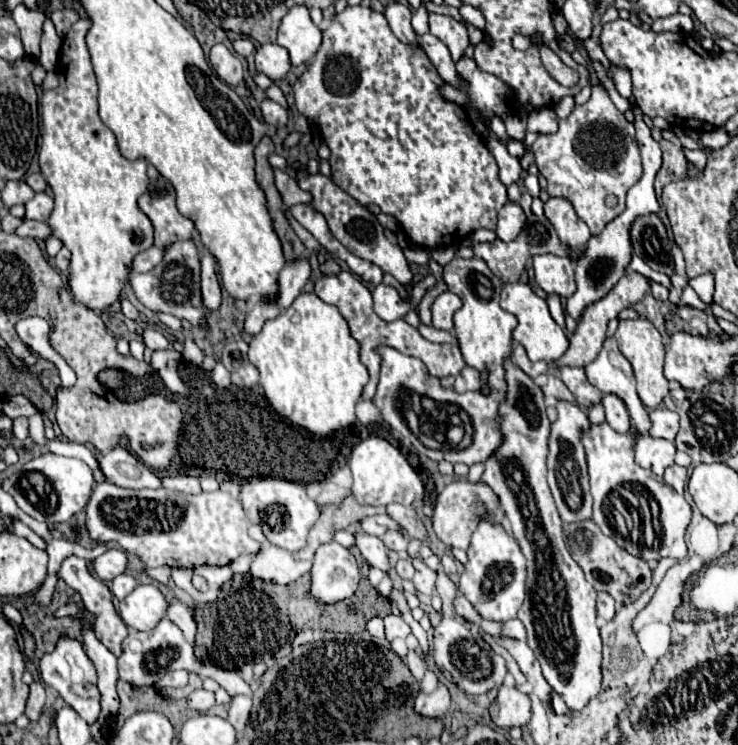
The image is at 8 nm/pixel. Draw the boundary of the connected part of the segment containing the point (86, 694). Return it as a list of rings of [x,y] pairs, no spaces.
[[[62,637],[56,649],[40,659],[40,677],[46,685],[56,689],[60,697],[80,715],[89,725],[96,722],[100,711],[100,691],[96,687],[96,669],[88,659],[84,645],[76,639]]]

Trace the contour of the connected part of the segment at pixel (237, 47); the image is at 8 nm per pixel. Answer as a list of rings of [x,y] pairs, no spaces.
[[[236,39],[232,45],[234,45],[234,51],[236,51],[238,55],[250,57],[250,55],[254,53],[254,43],[252,43],[250,39]]]

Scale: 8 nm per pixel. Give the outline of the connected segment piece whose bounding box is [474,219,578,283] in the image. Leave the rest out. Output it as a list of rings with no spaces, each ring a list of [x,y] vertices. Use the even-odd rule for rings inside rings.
[[[546,219],[526,225],[522,229],[522,233],[514,241],[510,241],[510,243],[504,243],[502,239],[496,239],[492,243],[476,243],[474,245],[474,253],[480,259],[484,259],[488,263],[488,267],[492,269],[492,273],[496,277],[500,277],[504,283],[516,283],[525,270],[526,261],[530,257],[534,257],[534,255],[542,255],[542,253],[552,253],[552,255],[562,255],[562,257],[576,257],[578,255],[578,253],[570,251],[568,247],[564,247],[558,241],[558,235],[554,233],[554,227]]]

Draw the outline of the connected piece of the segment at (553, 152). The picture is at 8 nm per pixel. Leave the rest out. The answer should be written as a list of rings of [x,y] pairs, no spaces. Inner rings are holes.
[[[594,85],[592,97],[584,105],[576,107],[566,119],[558,119],[556,133],[540,135],[532,145],[532,153],[540,173],[548,181],[548,195],[568,199],[592,235],[602,233],[602,229],[622,213],[626,191],[642,177],[634,125],[614,107],[602,85]],[[606,195],[618,197],[614,209],[604,205]]]

